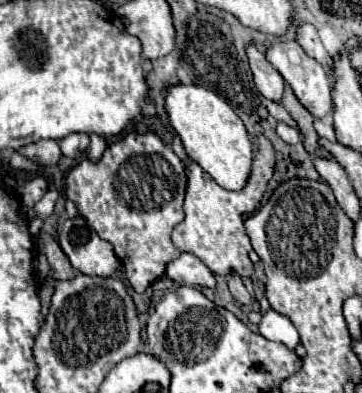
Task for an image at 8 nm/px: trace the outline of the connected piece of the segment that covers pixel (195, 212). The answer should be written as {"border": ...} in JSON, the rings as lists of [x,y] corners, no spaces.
{"border":[[[257,135],[257,153],[253,159],[251,175],[241,191],[229,191],[219,187],[195,161],[187,163],[187,191],[185,191],[185,219],[173,229],[173,243],[179,251],[197,255],[215,275],[227,277],[237,273],[239,277],[253,275],[253,263],[249,259],[251,241],[245,233],[243,219],[261,207],[261,199],[269,179],[275,173],[275,149],[265,135]]]}

